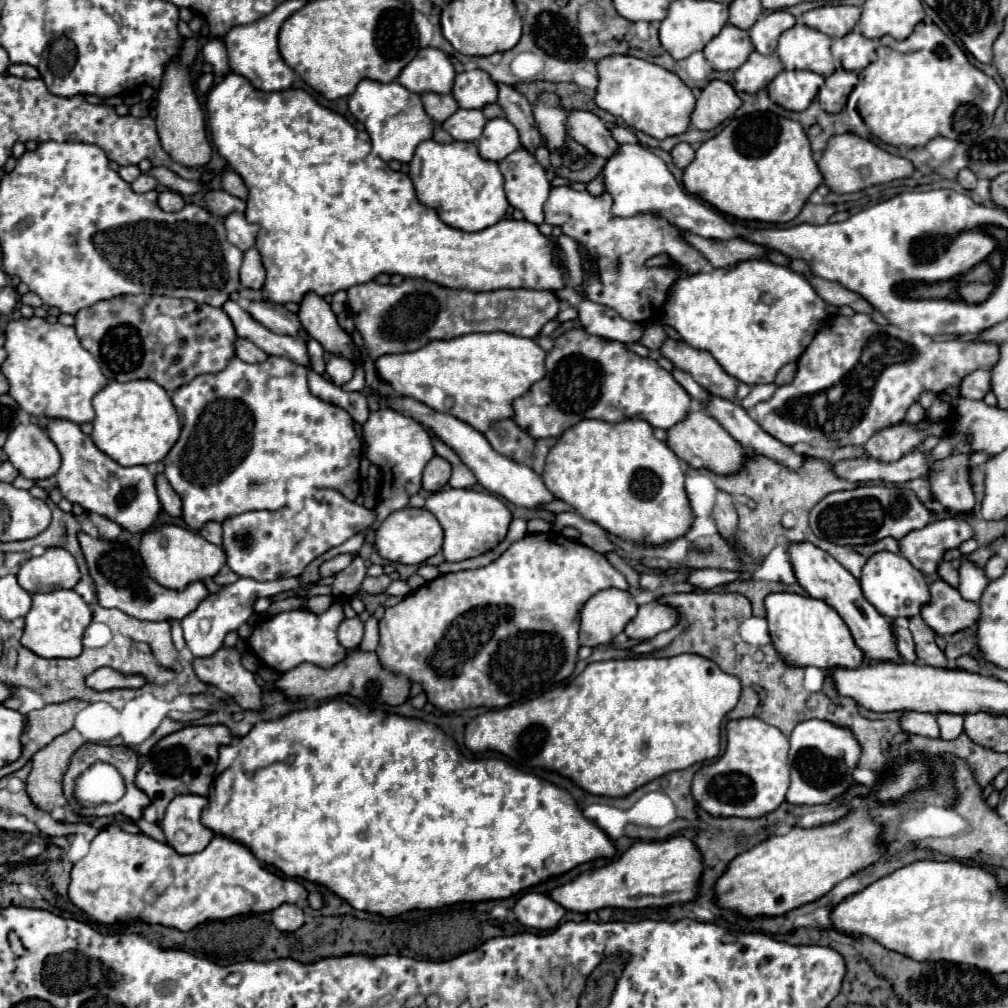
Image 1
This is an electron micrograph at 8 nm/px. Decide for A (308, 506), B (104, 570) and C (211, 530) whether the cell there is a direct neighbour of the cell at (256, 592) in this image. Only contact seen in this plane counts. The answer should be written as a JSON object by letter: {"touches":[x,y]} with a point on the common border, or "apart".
{"A":{"touches":[268,580]},"B":{"touches":[195,607]},"C":"apart"}

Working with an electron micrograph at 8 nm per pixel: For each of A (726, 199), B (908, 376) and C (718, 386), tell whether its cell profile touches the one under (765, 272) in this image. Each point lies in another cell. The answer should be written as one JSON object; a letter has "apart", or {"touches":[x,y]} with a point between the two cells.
{"A":"apart","B":{"touches":[812,339]},"C":{"touches":[712,357]}}

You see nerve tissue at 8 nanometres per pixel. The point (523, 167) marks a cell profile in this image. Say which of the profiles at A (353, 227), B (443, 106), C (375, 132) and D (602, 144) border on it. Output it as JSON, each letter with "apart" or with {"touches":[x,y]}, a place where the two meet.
{"A":{"touches":[531,222]},"B":"apart","C":"apart","D":"apart"}

